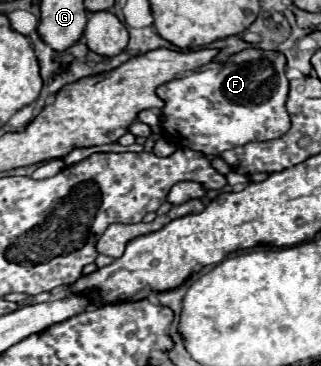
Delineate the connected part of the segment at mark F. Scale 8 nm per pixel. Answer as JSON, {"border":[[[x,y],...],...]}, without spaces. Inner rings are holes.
{"border":[[[245,48],[225,62],[213,68],[201,68],[187,76],[179,76],[161,84],[157,88],[157,96],[165,102],[159,110],[161,132],[179,148],[199,150],[207,156],[219,156],[225,150],[245,146],[257,140],[275,140],[289,130],[289,114],[285,110],[285,100],[289,94],[289,80],[285,76],[285,56],[275,50],[261,48]]]}

